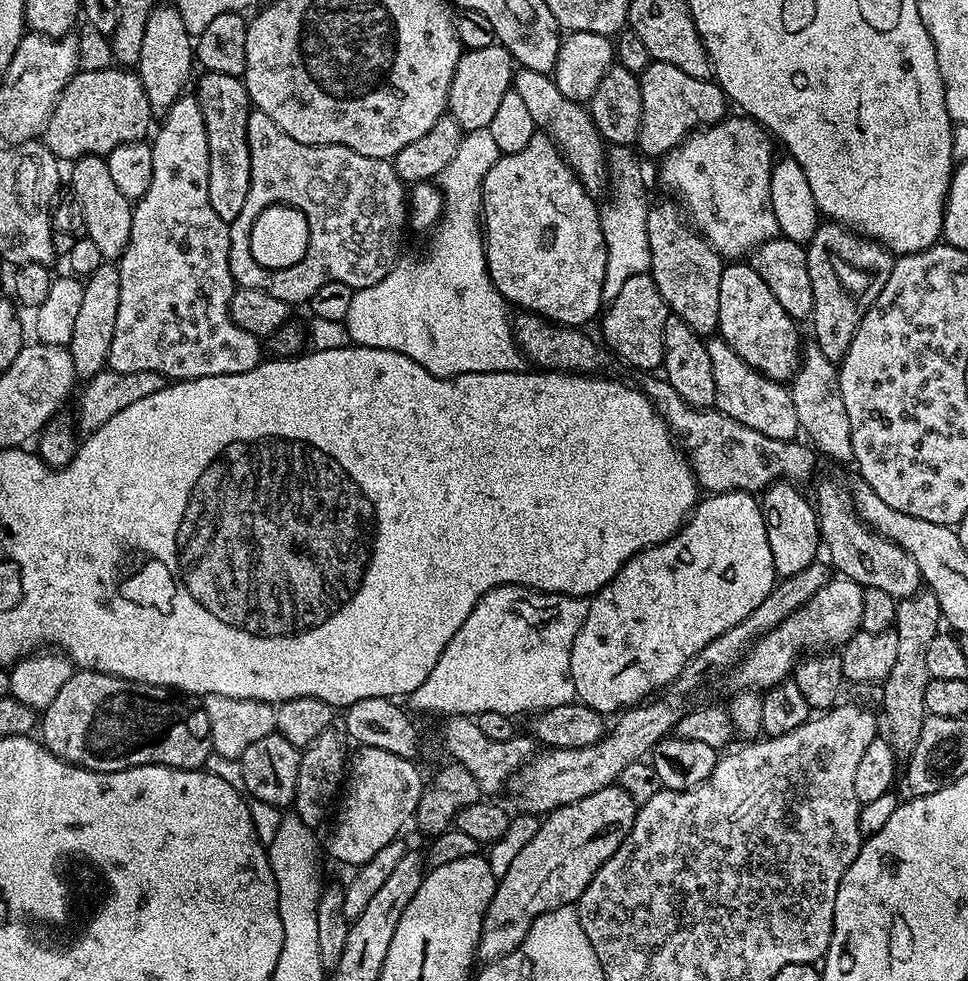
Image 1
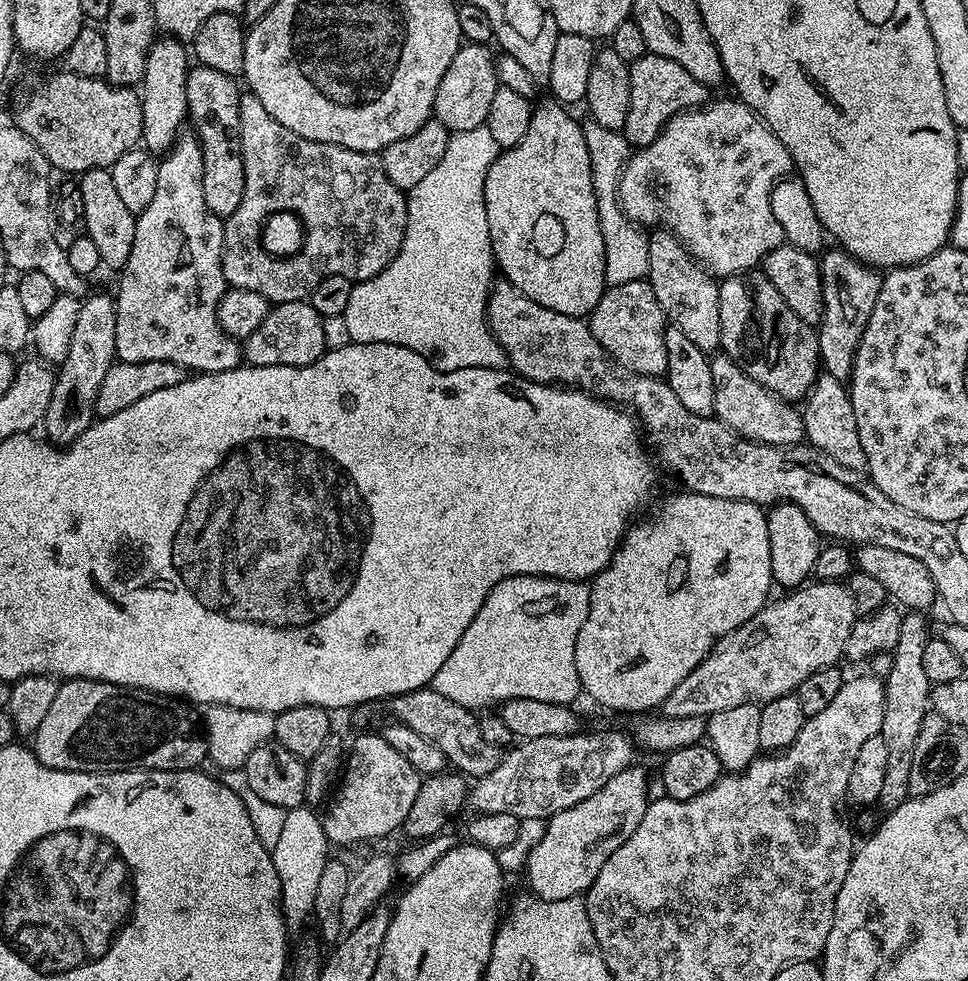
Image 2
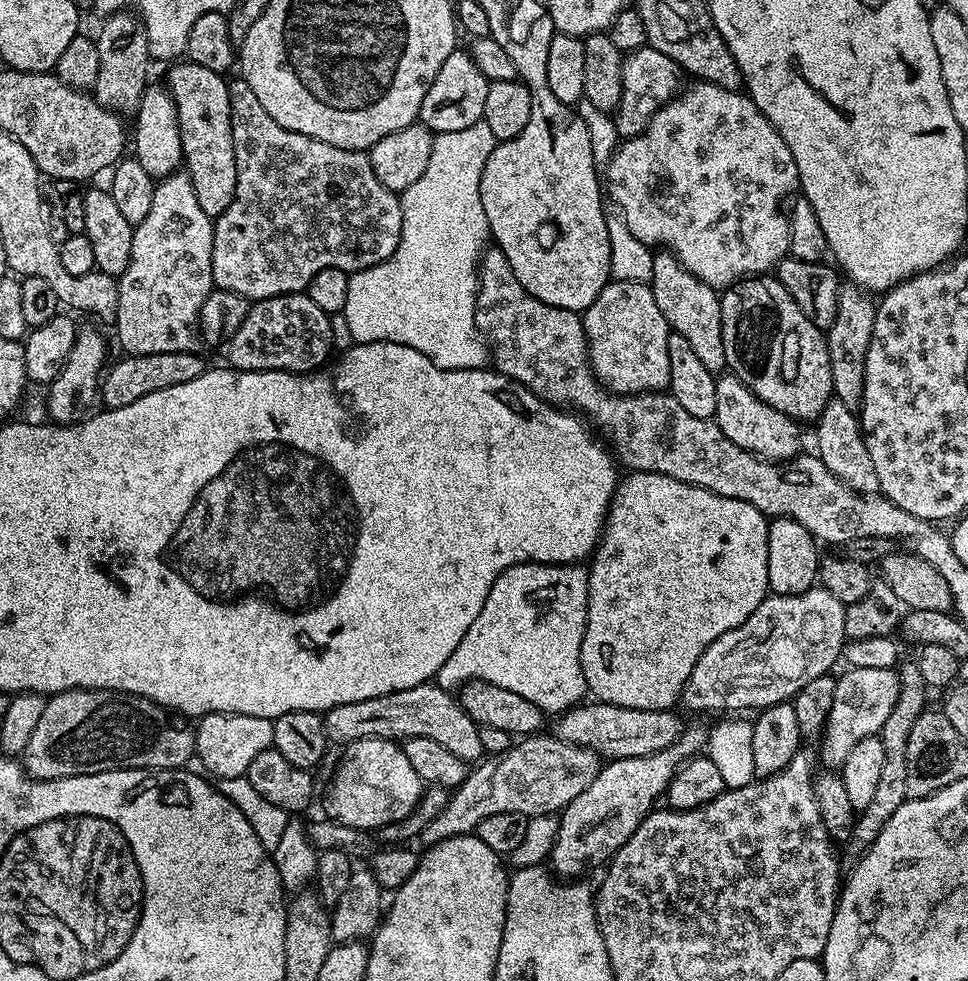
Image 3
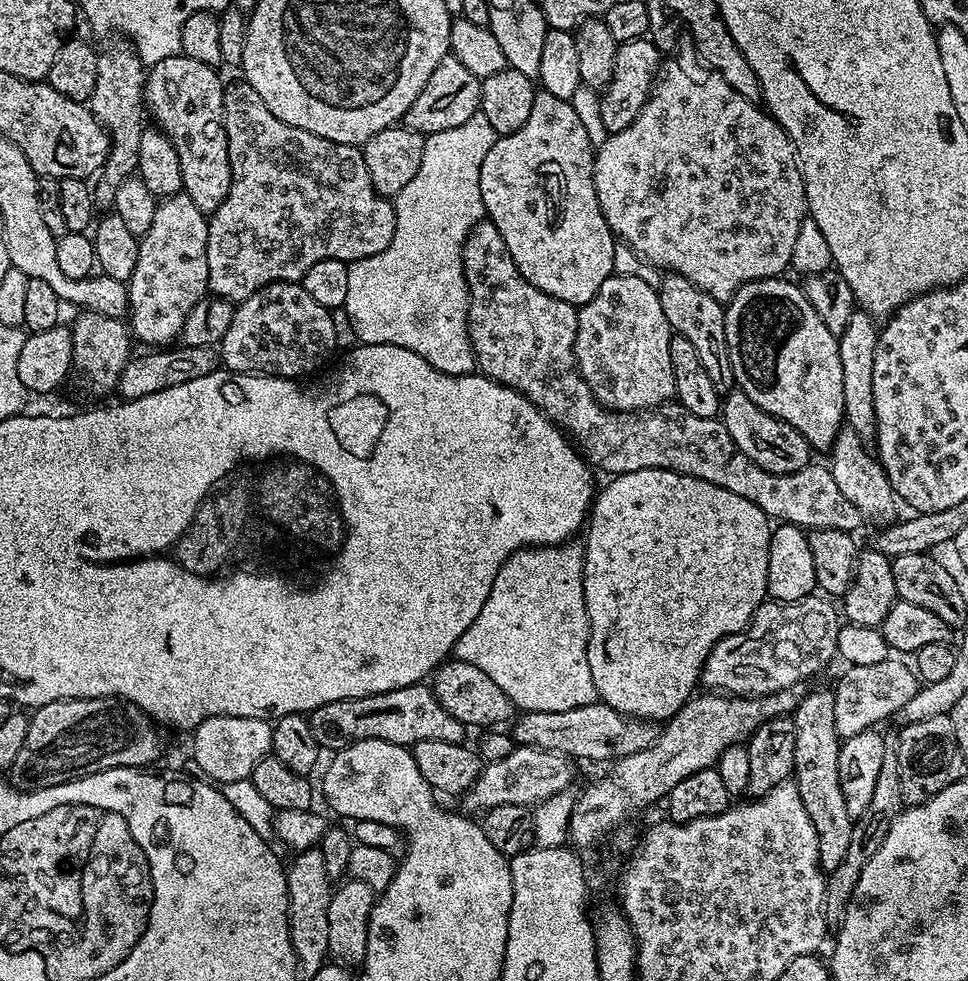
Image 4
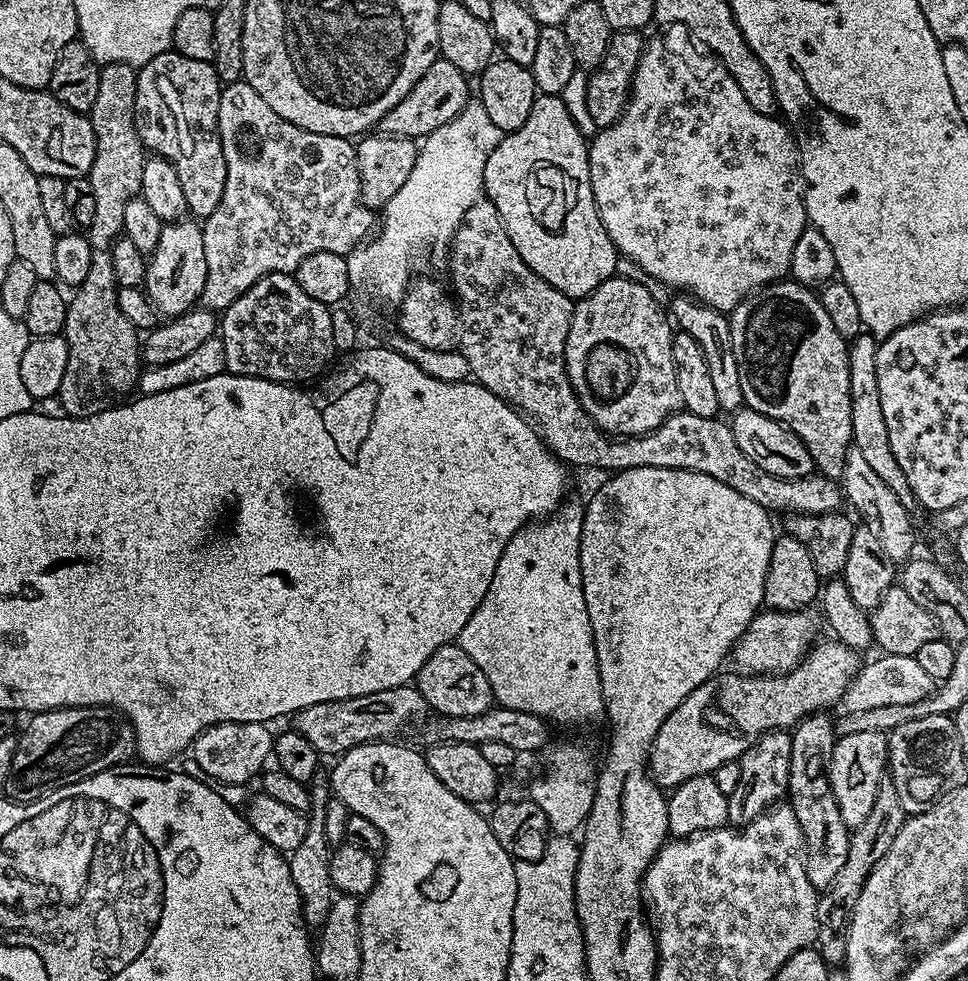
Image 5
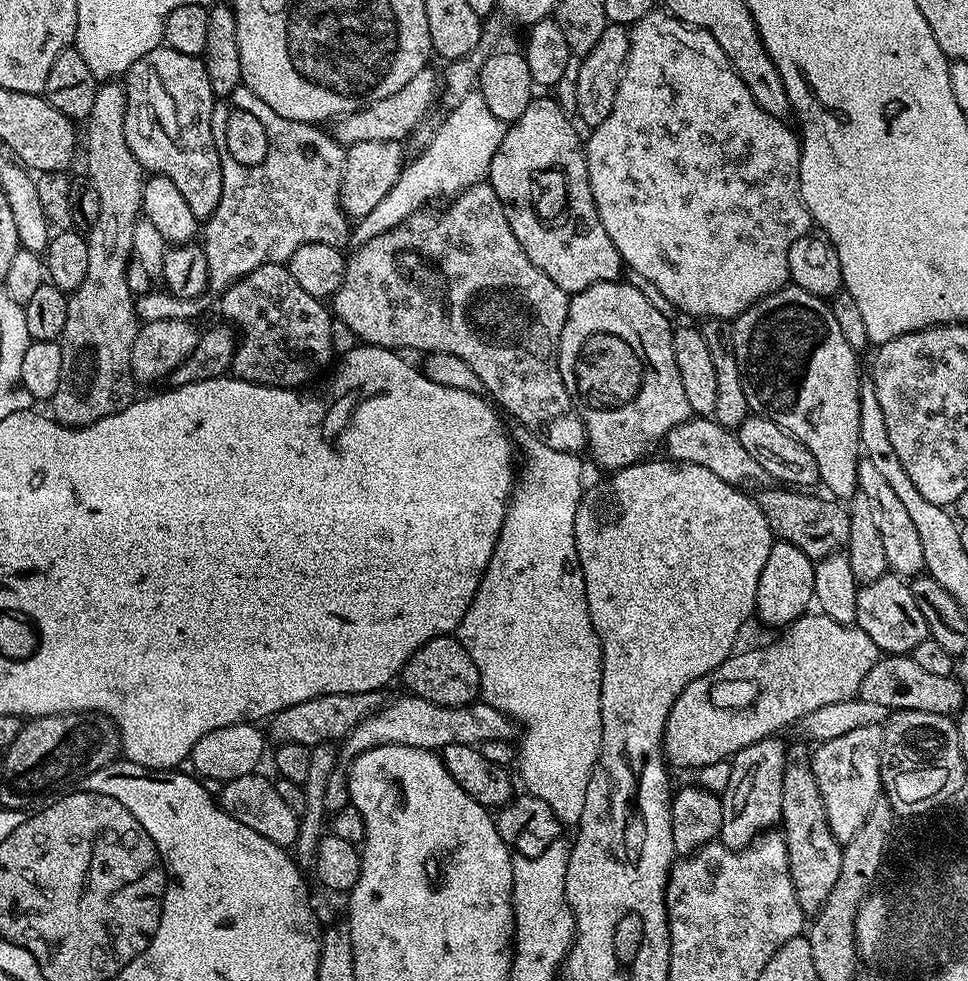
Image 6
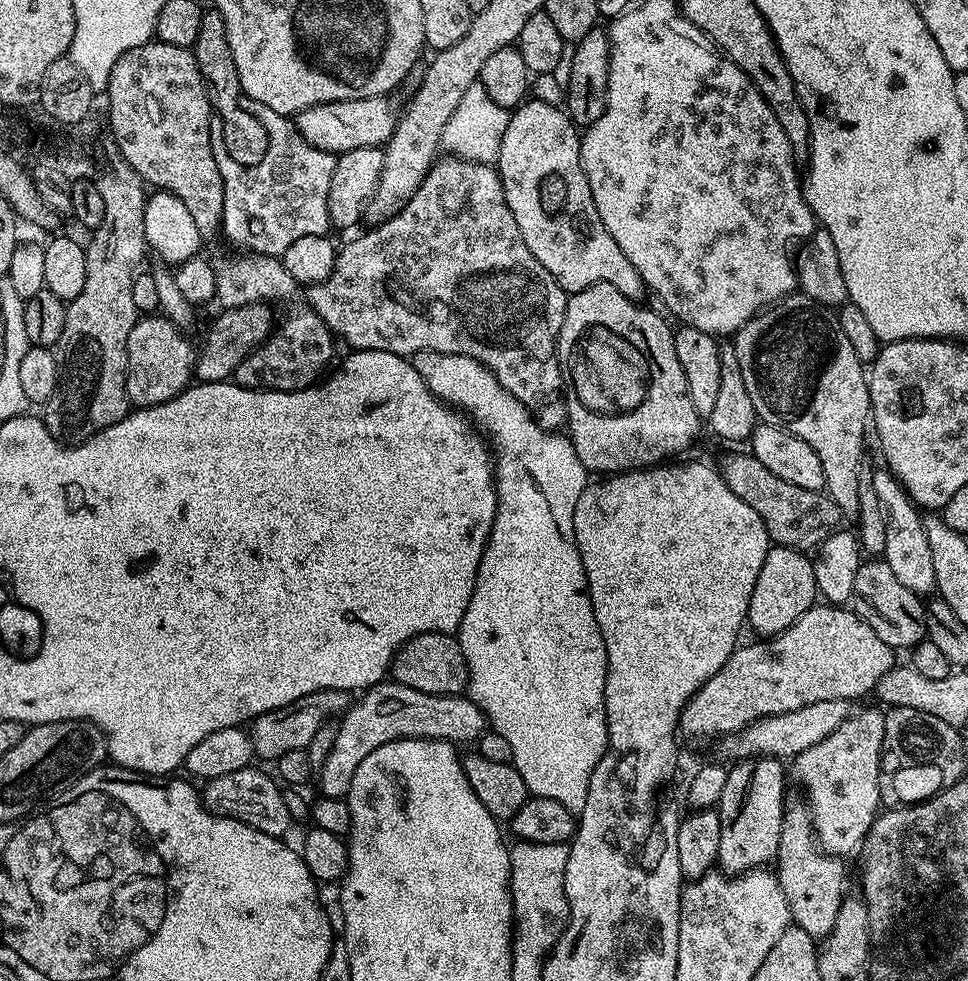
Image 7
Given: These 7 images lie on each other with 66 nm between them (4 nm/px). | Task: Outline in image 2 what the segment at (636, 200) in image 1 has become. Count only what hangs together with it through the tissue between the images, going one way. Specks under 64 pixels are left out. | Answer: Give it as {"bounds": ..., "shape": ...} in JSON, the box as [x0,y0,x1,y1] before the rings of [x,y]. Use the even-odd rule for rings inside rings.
{"bounds":[584,122,649,287],"shape":[[[590,122],[584,128],[584,141],[587,153],[590,154],[592,185],[595,190],[599,228],[602,230],[603,246],[606,250],[605,283],[612,287],[645,279],[649,268],[647,233],[639,225],[632,224],[624,213],[619,200],[620,178],[632,153],[631,144],[621,131],[610,131],[594,122]]]}

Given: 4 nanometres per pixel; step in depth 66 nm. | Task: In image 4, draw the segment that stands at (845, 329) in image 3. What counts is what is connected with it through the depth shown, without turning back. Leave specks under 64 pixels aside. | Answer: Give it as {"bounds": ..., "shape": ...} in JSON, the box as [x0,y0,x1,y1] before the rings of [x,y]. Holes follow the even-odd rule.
{"bounds":[838,310,880,446],"shape":[[[853,310],[850,314],[850,318],[846,322],[846,330],[842,330],[842,334],[838,338],[840,342],[840,345],[838,346],[838,354],[842,357],[842,402],[844,403],[844,424],[850,430],[854,430],[854,434],[858,434],[860,436],[860,441],[866,446],[871,445],[876,439],[876,419],[874,418],[874,350],[878,346],[879,337],[880,334],[877,321],[863,310]]]}

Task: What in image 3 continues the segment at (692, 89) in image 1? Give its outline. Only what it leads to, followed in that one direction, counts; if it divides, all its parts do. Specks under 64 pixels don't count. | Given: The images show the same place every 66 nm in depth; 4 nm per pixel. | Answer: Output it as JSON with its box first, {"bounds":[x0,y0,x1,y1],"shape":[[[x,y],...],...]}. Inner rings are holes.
{"bounds":[614,46,681,138],"shape":[[[645,46],[627,53],[622,66],[622,96],[614,113],[617,134],[620,138],[636,136],[650,122],[658,109],[671,102],[672,97],[681,91],[681,68],[676,65],[662,50]]]}

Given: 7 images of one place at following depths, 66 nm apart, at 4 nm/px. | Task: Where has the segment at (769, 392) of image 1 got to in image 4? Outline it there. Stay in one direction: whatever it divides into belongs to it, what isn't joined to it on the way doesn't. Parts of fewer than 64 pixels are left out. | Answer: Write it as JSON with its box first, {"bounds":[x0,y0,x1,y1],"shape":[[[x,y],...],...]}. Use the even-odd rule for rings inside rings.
{"bounds":[719,390,814,474],"shape":[[[733,390],[723,397],[719,419],[724,421],[726,430],[730,430],[734,446],[738,446],[738,450],[742,450],[750,462],[762,466],[762,470],[774,474],[794,474],[794,470],[802,470],[813,459],[814,449],[794,426],[754,406],[754,402],[750,402],[750,398],[742,391]]]}

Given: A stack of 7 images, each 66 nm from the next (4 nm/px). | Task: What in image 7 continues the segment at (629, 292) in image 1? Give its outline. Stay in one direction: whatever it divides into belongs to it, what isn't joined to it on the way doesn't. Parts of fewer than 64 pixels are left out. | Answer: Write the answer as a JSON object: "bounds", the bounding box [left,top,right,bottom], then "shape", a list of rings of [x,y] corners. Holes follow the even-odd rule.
{"bounds":[556,284,702,474],"shape":[[[595,284],[589,288],[583,288],[581,292],[573,292],[569,295],[562,330],[556,340],[556,358],[560,362],[564,403],[568,406],[566,432],[582,466],[588,469],[589,473],[619,474],[659,465],[672,458],[667,458],[667,456],[672,456],[675,452],[690,447],[692,439],[699,434],[700,424],[702,428],[702,418],[694,410],[694,402],[690,402],[690,394],[686,390],[686,374],[682,374],[682,366],[678,363],[678,354],[674,354],[674,328],[667,325],[666,322],[662,322],[662,319],[652,313],[650,308],[643,303],[626,298],[626,294],[622,294],[622,290],[614,290],[612,284]]]}

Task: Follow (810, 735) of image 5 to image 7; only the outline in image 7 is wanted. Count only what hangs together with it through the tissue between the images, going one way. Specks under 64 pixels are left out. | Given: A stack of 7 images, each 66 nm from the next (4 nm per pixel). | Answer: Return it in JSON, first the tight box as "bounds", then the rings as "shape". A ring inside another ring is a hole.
{"bounds":[774,799,846,940],"shape":[[[789,799],[784,806],[774,871],[782,886],[795,927],[812,933],[815,939],[821,940],[833,929],[846,889],[844,862],[825,852],[817,842],[812,828],[812,812],[807,803],[803,799]]]}

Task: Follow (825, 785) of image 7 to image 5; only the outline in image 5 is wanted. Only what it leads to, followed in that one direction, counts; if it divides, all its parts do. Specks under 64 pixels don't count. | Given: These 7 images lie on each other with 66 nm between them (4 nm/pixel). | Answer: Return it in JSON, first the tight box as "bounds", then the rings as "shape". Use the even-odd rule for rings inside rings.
{"bounds":[828,730,888,830],"shape":[[[866,730],[858,734],[846,734],[837,739],[828,759],[828,781],[834,790],[838,810],[842,812],[842,822],[849,830],[862,826],[874,798],[878,794],[880,779],[886,775],[888,766],[888,738],[883,732]]]}

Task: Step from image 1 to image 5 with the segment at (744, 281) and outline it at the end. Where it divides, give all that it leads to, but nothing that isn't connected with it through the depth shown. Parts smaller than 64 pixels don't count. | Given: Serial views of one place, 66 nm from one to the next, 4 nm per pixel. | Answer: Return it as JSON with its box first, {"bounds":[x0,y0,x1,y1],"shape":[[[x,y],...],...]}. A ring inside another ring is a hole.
{"bounds":[728,282,852,481],"shape":[[[777,282],[769,284],[767,288],[758,288],[751,292],[745,300],[740,301],[740,305],[730,313],[728,322],[732,331],[732,341],[734,342],[734,358],[738,358],[738,378],[742,378],[742,394],[744,403],[749,408],[753,408],[758,414],[766,414],[766,418],[774,418],[779,424],[784,424],[810,450],[810,458],[814,465],[815,471],[827,480],[839,481],[844,474],[846,466],[846,454],[852,447],[852,430],[850,420],[850,358],[848,357],[849,341],[834,330],[834,322],[830,322],[830,314],[822,306],[819,295],[811,287],[797,284],[795,282]]]}

